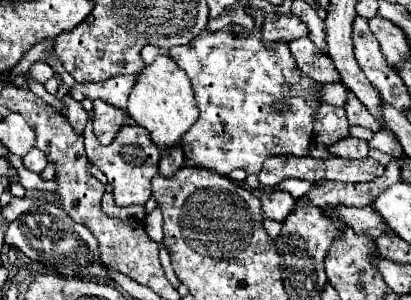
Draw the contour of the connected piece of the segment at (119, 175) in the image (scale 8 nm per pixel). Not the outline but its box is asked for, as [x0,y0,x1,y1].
[83,123,161,207]

